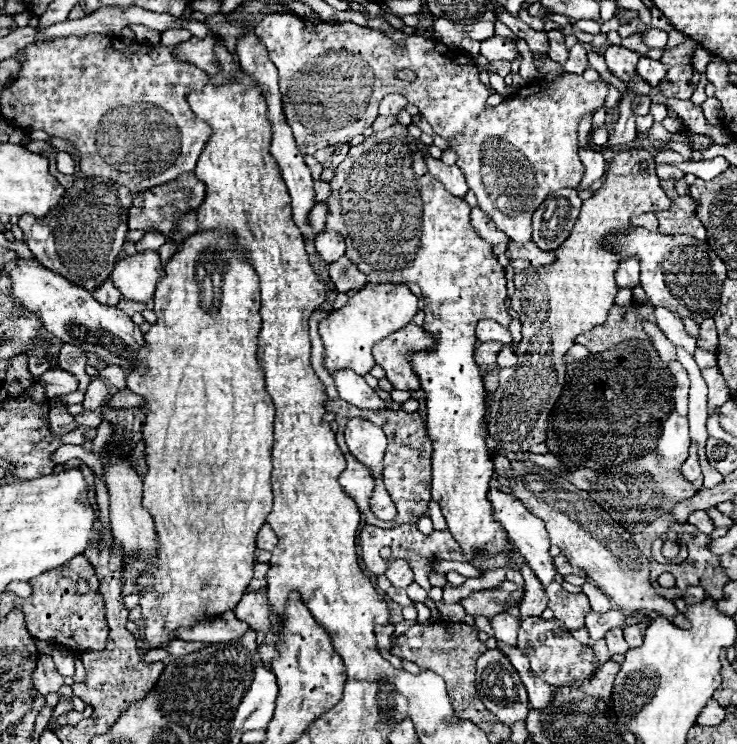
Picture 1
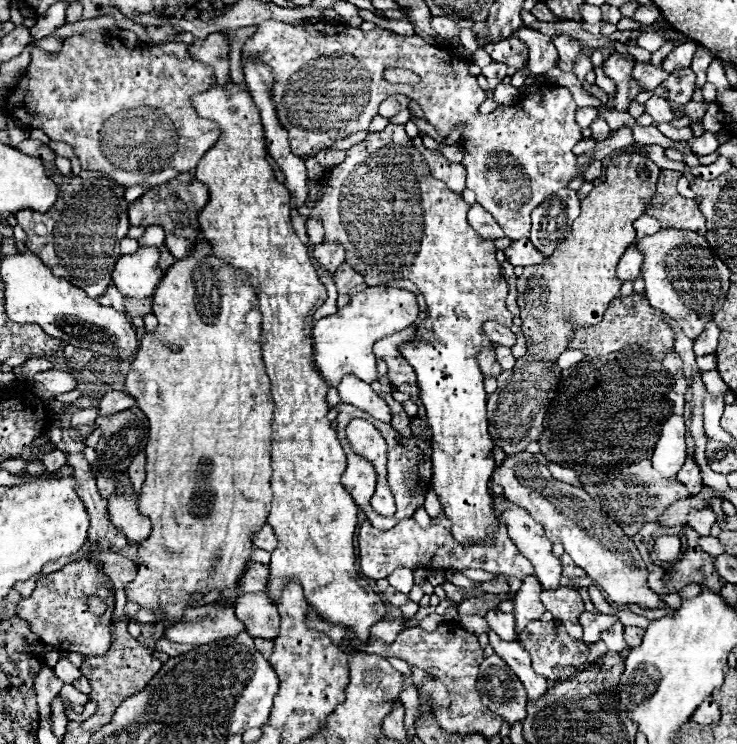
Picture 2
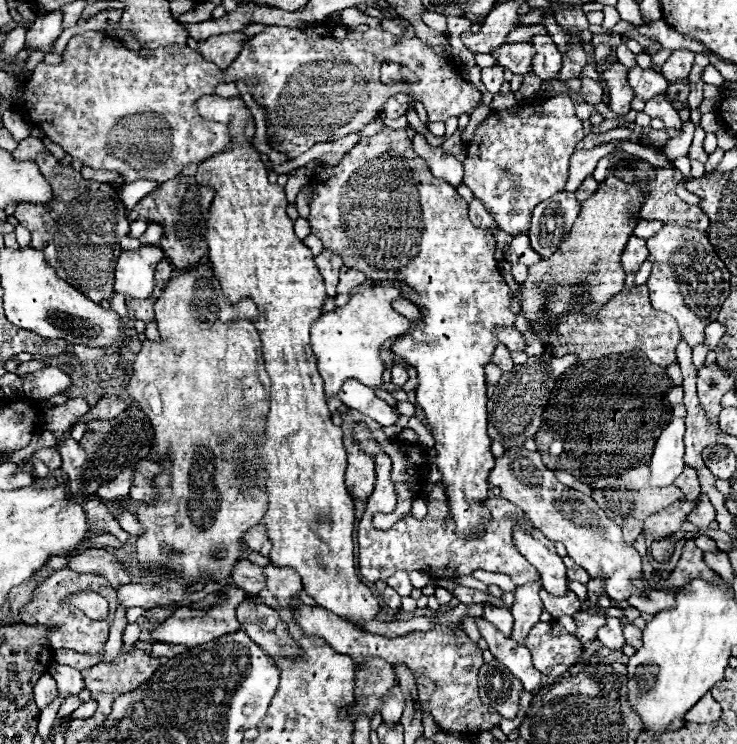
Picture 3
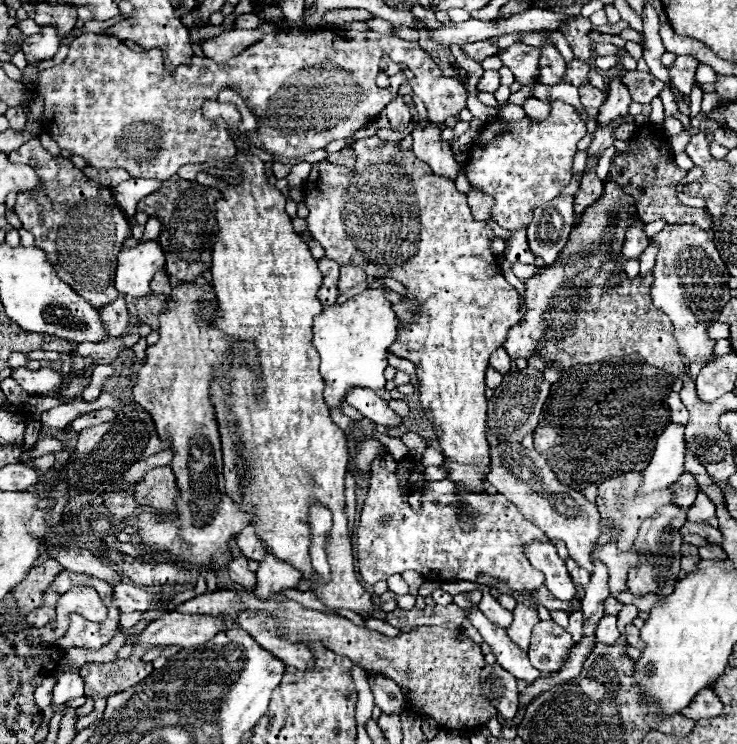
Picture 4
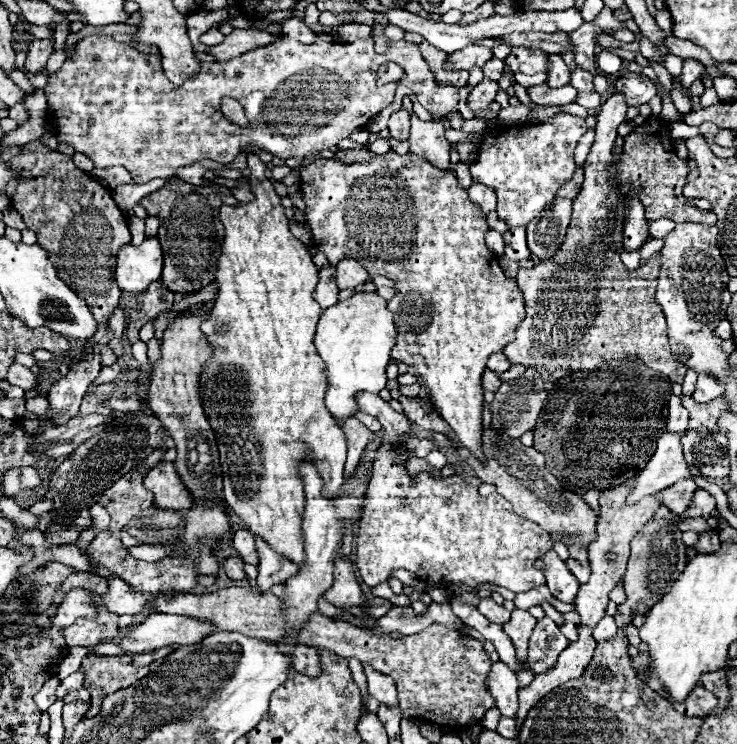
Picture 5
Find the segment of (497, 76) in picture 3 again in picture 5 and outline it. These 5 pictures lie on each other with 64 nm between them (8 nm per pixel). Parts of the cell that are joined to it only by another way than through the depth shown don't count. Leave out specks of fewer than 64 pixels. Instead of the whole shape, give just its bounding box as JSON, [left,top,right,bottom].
[468,78,498,112]

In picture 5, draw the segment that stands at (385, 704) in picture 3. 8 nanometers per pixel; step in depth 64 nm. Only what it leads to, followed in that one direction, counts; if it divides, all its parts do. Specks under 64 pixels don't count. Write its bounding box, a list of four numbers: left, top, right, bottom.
[362,662,398,706]

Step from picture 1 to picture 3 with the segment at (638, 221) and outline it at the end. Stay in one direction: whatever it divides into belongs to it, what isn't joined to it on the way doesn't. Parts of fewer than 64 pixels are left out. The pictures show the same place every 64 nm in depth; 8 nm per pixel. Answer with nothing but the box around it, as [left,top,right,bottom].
[634,220,662,240]

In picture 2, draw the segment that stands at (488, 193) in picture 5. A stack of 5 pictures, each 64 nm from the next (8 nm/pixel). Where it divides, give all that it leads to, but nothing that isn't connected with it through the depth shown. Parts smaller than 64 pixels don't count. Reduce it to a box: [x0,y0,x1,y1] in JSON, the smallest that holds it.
[468,204,504,240]

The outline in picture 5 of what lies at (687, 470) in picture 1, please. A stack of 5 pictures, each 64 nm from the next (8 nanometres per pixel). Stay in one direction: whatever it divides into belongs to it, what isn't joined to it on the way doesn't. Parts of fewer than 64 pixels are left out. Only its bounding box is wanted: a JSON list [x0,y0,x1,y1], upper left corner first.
[656,480,698,514]

